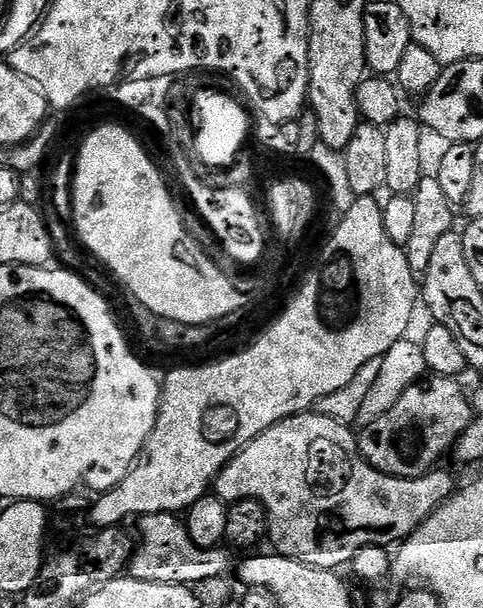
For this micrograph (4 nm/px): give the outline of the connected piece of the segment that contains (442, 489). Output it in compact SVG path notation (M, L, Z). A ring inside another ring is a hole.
M309 410L270 426L251 440L214 481L215 495L225 502L257 500L268 515L268 540L275 551L315 568L343 569L364 547L392 546L403 542L445 504L458 483L448 472L433 470L417 480L388 476L370 466L360 453L358 436L347 424L317 416Z

